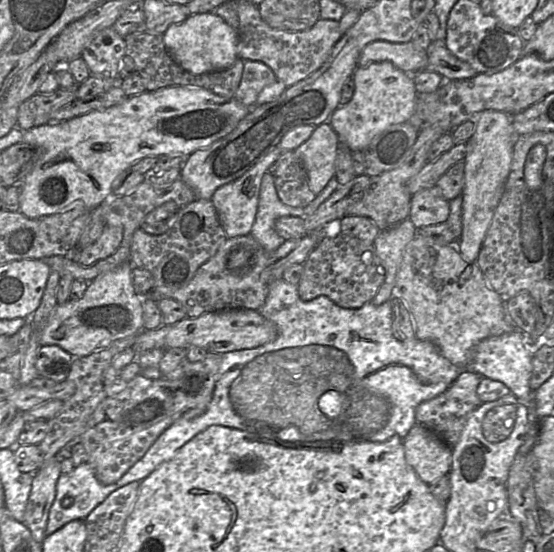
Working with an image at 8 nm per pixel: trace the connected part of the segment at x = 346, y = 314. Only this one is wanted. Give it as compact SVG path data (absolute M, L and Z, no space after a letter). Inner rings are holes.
M281 278L270 283L266 300L257 311L275 325L277 337L256 348L222 354L213 396L206 411L192 419L175 421L116 483L104 485L99 482L89 463L76 466L69 473L61 473L56 484L55 499L49 511L46 536L71 521L85 520L113 491L134 481L141 482L158 466L173 458L193 437L213 425L274 438L284 443L384 442L395 435L404 438L412 426L418 424L415 418L418 405L443 393L463 372L474 372L482 377L500 381L520 401L530 401L535 337L518 329L482 340L475 347L470 362L461 366L450 362L429 341L417 338L407 342L398 341L392 333L391 299L380 305L370 301L355 309L340 307L324 295L303 301L299 297L297 285ZM66 497L73 499L69 507L62 506L62 500Z

